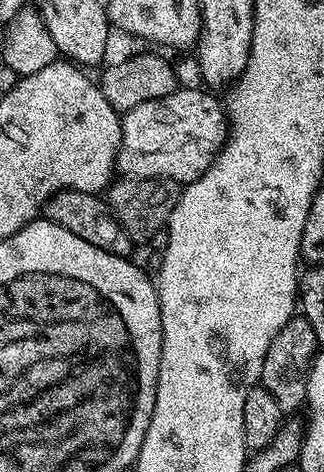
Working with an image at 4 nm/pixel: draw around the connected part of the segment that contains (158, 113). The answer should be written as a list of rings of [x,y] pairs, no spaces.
[[[178,87],[171,95],[139,103],[121,118],[117,169],[127,177],[166,177],[178,183],[199,179],[225,146],[229,122],[224,104],[204,88]]]

